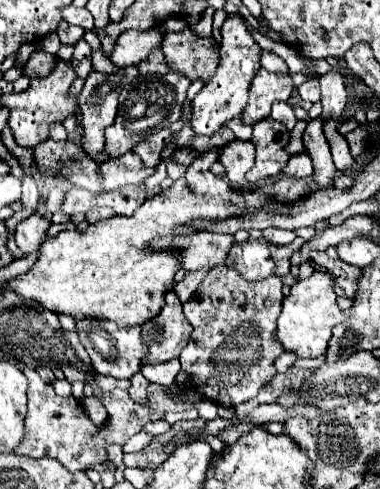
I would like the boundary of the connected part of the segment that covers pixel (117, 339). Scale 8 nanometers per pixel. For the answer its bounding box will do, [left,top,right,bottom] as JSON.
[77,319,149,379]

